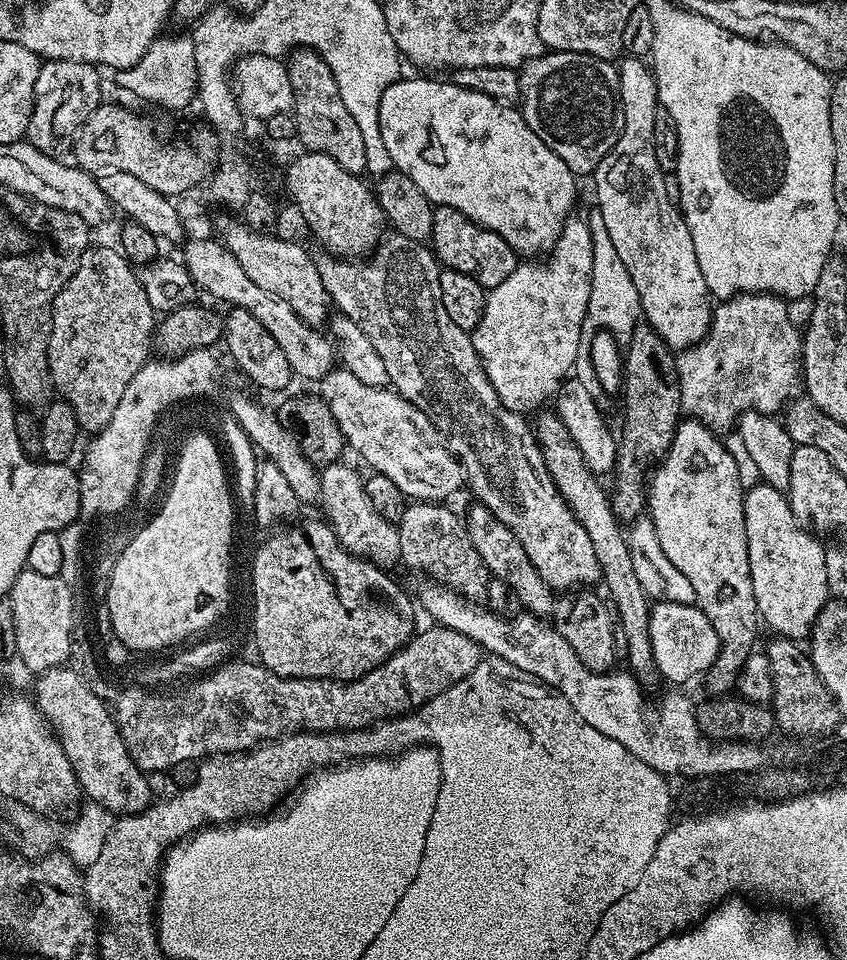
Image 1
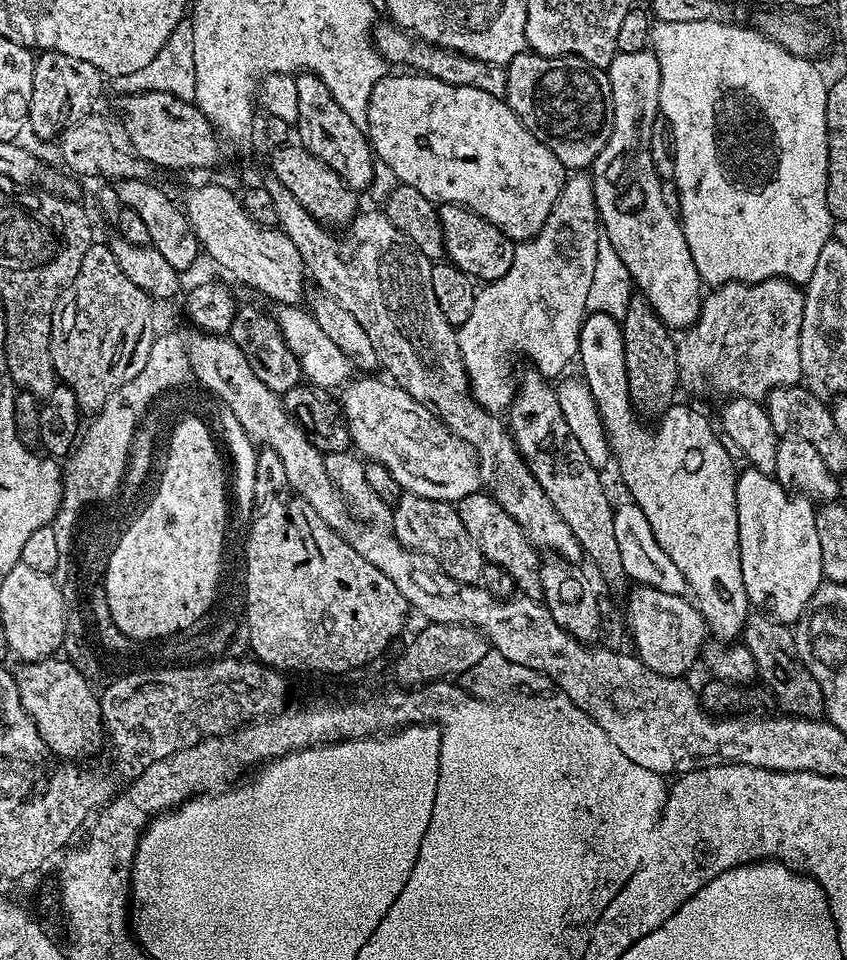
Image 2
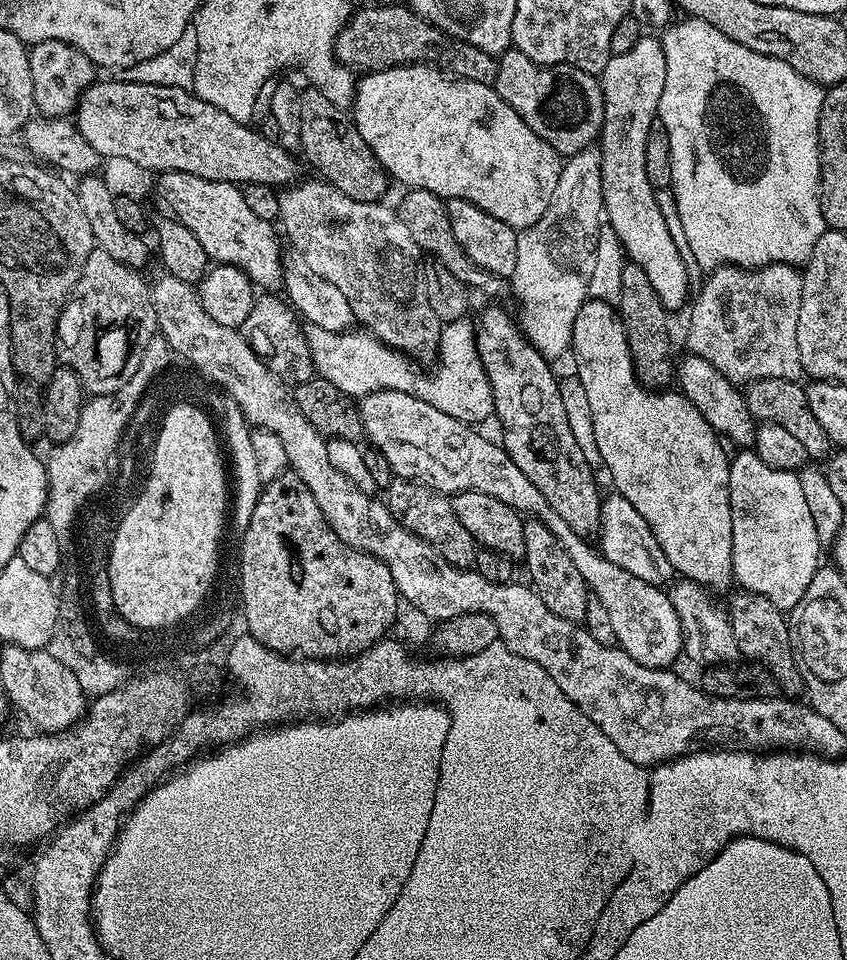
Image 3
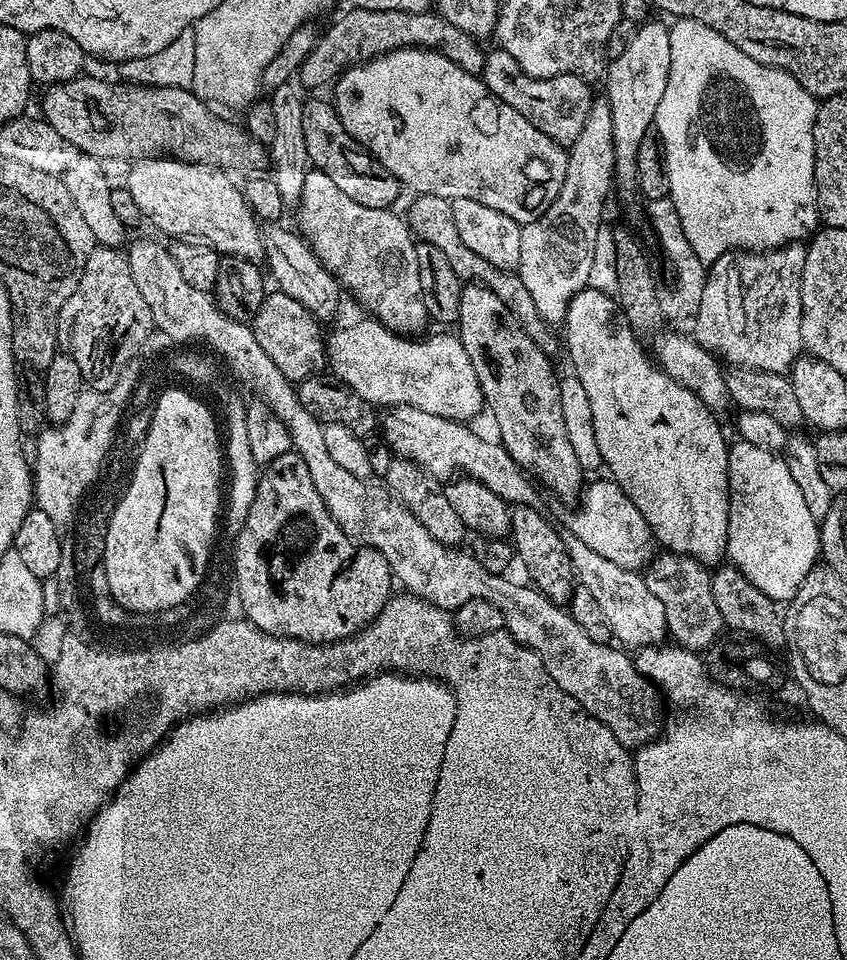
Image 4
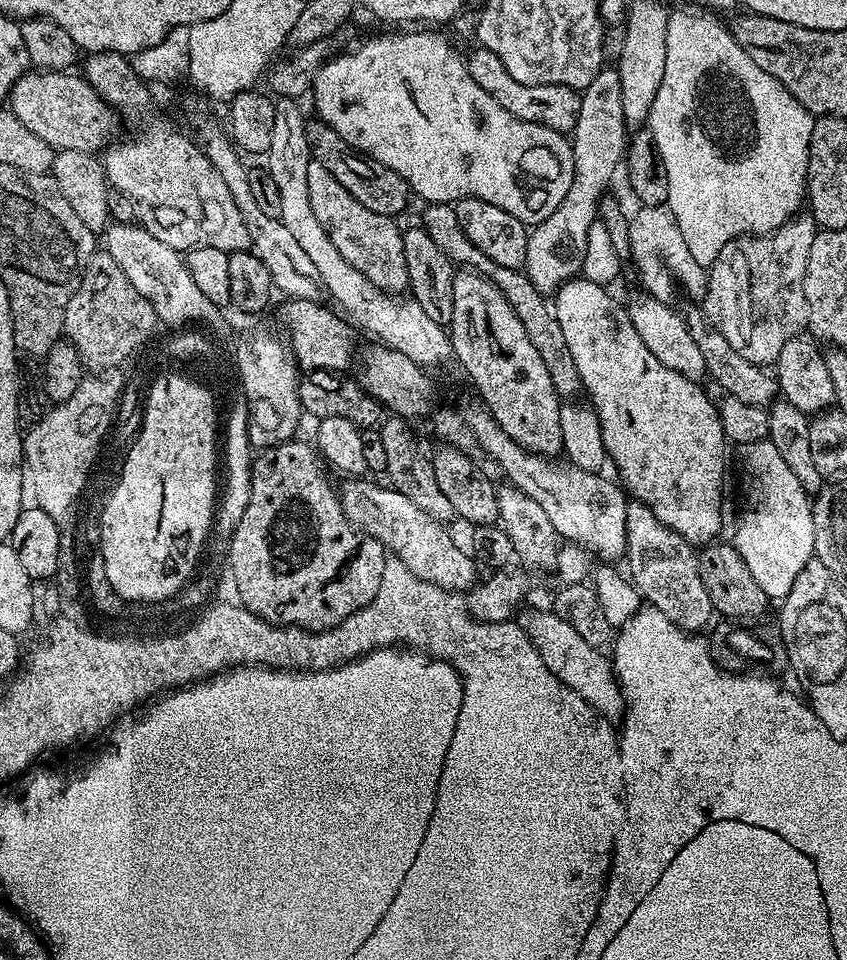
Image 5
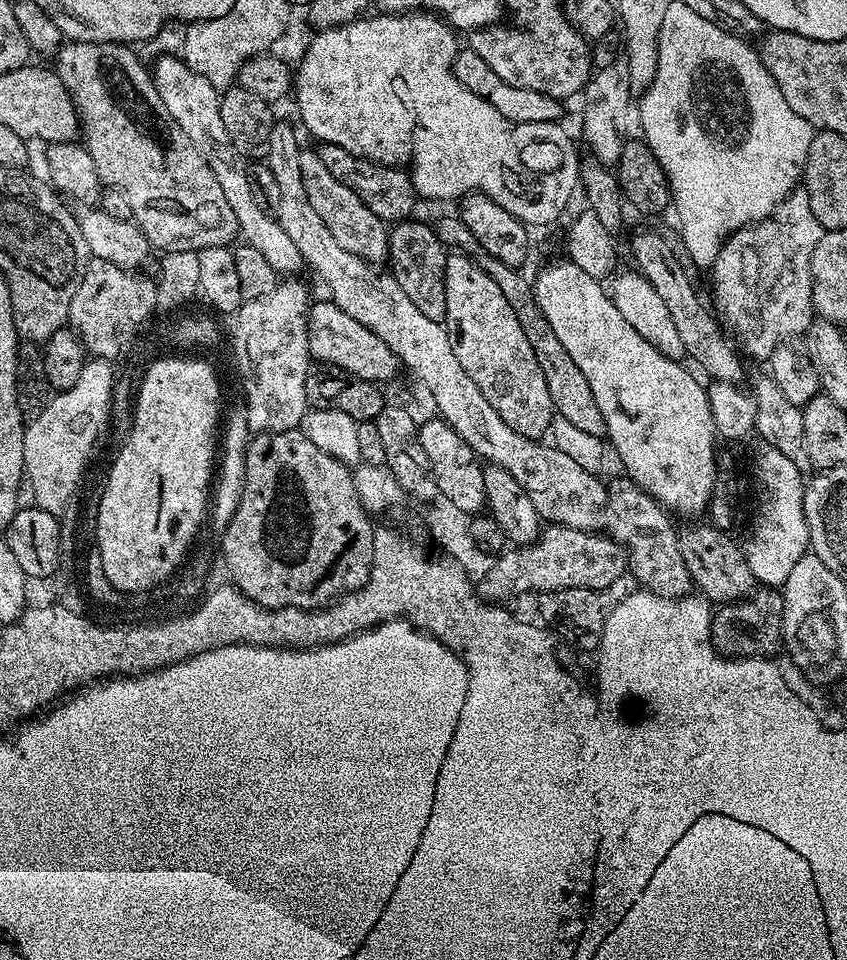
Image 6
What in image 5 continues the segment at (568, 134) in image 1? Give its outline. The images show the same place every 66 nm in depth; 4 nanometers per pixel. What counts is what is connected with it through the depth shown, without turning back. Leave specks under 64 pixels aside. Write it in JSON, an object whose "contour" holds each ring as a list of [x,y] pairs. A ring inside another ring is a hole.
{"contour":[[[481,46],[474,48],[473,52],[466,56],[470,78],[474,78],[474,82],[478,82],[478,86],[482,86],[482,90],[486,90],[486,94],[490,94],[490,98],[494,98],[498,106],[502,106],[502,110],[510,110],[510,114],[514,114],[518,119],[529,120],[531,124],[548,128],[554,134],[571,133],[580,109],[579,91],[565,85],[523,85],[510,76],[498,55]]]}

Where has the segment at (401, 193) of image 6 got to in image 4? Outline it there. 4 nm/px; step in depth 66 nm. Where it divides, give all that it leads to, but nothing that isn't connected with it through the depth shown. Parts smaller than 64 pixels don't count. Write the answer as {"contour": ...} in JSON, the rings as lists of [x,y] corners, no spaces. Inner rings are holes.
{"contour":[[[305,99],[302,110],[302,135],[306,138],[308,163],[313,169],[326,174],[338,185],[338,190],[349,198],[354,198],[358,206],[391,209],[394,198],[402,190],[402,185],[382,162],[378,162],[350,134],[338,118],[335,107],[324,100]]]}

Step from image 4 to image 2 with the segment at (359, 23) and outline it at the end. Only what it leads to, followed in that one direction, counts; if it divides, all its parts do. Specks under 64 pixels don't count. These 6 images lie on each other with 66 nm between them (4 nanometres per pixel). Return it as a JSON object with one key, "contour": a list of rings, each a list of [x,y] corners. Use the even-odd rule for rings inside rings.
{"contour":[[[391,22],[377,23],[372,29],[372,43],[376,45],[381,58],[389,65],[405,64],[408,67],[405,69],[413,73],[433,76],[450,86],[474,86],[474,90],[483,90],[485,94],[504,96],[508,69],[503,64],[482,62],[461,52],[452,52],[449,48],[437,48],[436,45],[413,36],[411,32]]]}

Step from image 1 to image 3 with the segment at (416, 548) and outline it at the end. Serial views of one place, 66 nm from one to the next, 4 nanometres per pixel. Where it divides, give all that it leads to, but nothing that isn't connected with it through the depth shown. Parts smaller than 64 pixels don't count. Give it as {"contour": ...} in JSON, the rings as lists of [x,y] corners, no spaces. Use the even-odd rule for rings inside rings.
{"contour":[[[393,477],[386,486],[386,503],[404,528],[434,546],[456,568],[469,568],[475,563],[478,545],[454,512],[451,499],[445,494],[414,480]]]}

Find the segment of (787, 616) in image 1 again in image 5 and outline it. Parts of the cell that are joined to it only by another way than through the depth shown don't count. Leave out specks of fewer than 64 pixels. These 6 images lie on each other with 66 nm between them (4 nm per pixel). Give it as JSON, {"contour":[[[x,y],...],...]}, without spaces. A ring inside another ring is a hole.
{"contour":[[[767,438],[739,445],[740,468],[744,477],[740,488],[744,491],[744,505],[740,508],[740,517],[736,520],[736,529],[730,536],[730,542],[742,554],[754,582],[762,586],[764,593],[773,601],[783,601],[794,586],[794,578],[802,572],[802,566],[814,559],[814,518],[812,500],[809,493],[802,490],[790,466],[786,466],[782,454]]]}

